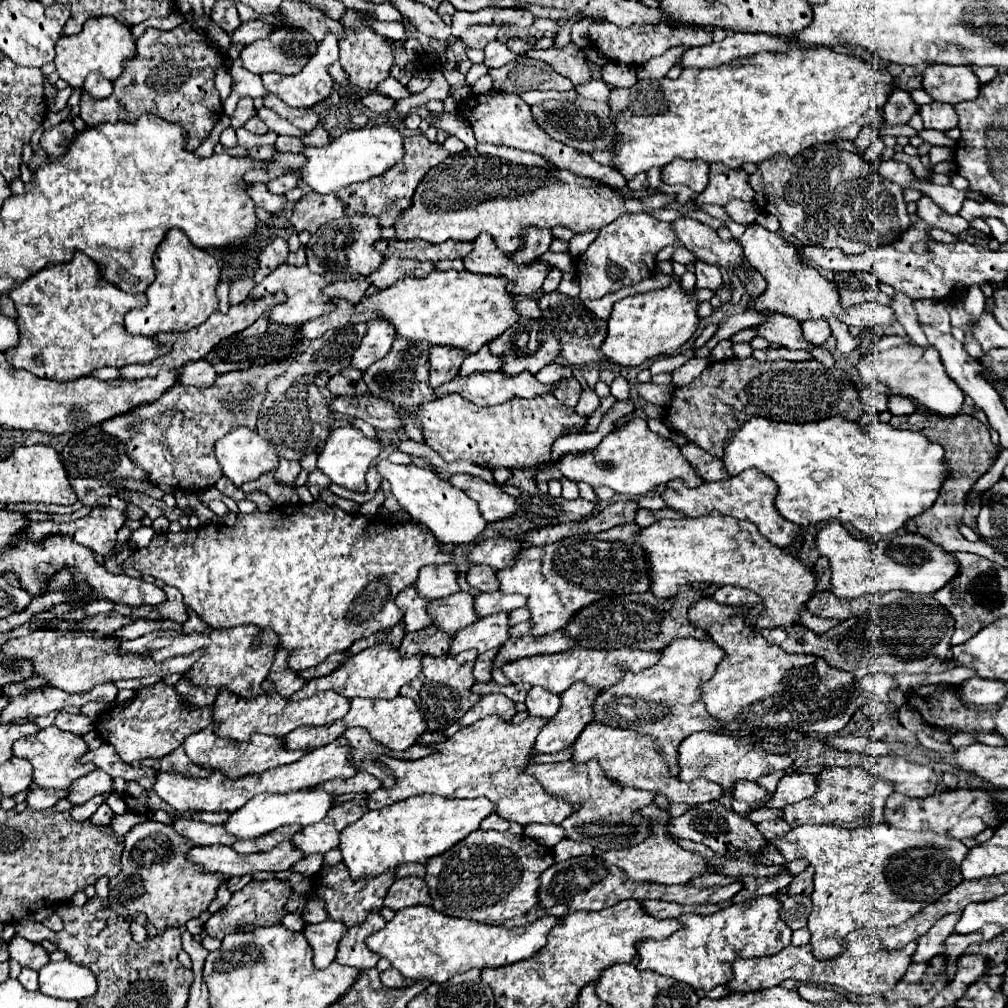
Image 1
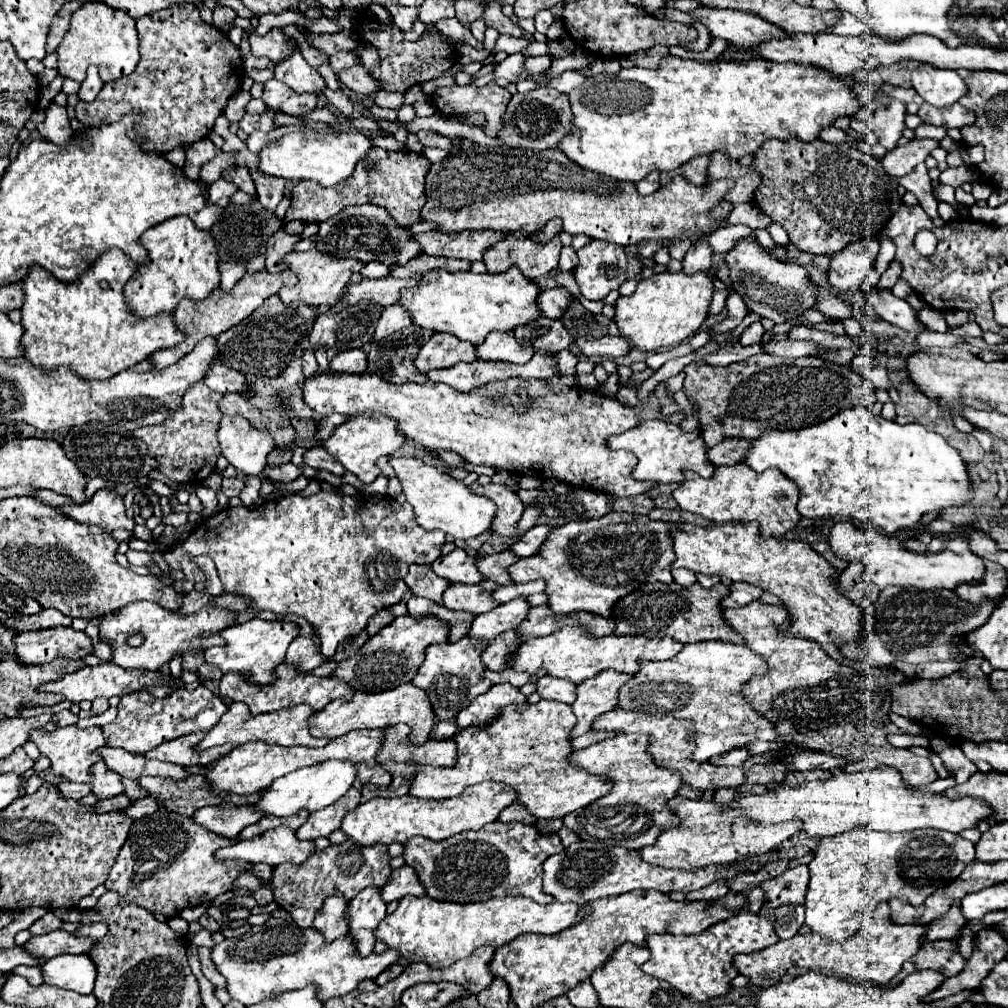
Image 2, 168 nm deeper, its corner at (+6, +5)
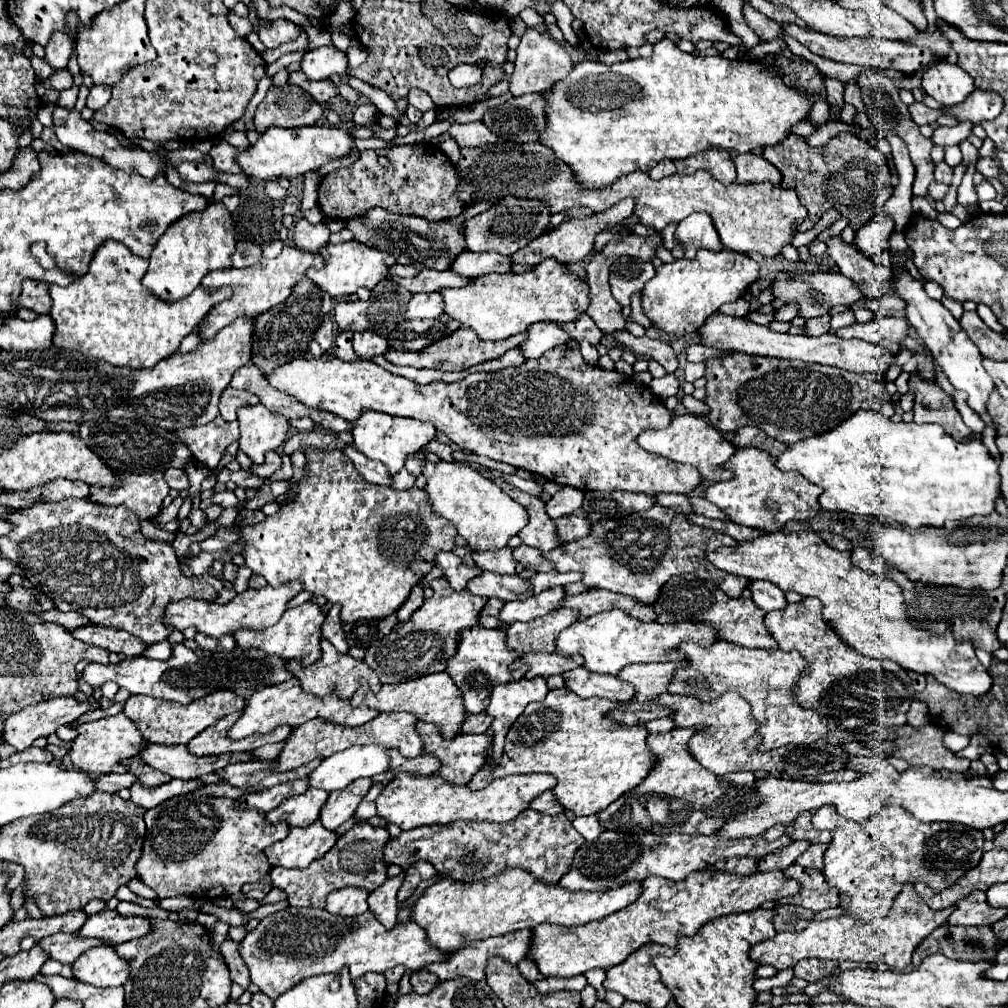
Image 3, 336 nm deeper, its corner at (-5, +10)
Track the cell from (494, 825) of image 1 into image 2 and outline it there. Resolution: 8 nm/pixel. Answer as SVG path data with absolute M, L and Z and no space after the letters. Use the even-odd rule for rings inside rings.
M515 803L515 805L509 805L501 811L499 821L505 821L505 823L507 821L519 821L519 823L525 823L525 825L533 825L537 819L533 815L529 815L519 803Z

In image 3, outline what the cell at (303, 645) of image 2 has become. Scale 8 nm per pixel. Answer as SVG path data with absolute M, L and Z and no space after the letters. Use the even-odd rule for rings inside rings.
M332 606L324 624L322 624L322 636L326 640L330 640L338 652L346 654L348 652L348 644L346 644L346 638L344 638L344 628L342 628L342 622L340 622L340 606Z

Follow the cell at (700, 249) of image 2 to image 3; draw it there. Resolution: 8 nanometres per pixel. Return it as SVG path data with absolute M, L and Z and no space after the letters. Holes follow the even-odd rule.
M696 212L696 214L688 216L686 220L682 220L678 224L676 238L684 246L686 258L692 258L700 246L712 248L712 250L716 250L716 248L720 250L720 246L722 246L710 214L702 214L702 212Z

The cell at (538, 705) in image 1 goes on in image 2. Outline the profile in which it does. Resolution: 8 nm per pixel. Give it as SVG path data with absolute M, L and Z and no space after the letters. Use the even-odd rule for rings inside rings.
M539 677L535 681L535 691L551 701L559 701L559 703L573 703L575 701L575 683L565 681L565 679L555 679L555 677Z

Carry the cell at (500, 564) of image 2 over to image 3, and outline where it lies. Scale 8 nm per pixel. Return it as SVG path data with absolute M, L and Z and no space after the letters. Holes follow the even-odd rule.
M526 544L514 548L514 558L532 572L550 572L550 570L554 570L554 562L544 558L544 554L540 550L534 550Z

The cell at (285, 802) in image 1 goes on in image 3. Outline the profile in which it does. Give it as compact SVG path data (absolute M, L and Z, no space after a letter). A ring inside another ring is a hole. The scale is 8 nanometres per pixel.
M380 744L368 746L350 746L344 752L336 752L330 758L324 758L322 764L308 776L312 788L322 788L326 792L342 790L350 782L376 776L390 768L388 748Z

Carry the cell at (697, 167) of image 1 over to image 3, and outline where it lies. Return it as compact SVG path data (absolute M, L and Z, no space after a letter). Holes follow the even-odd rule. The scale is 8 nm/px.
M706 150L702 154L696 154L684 160L684 166L686 166L686 172L694 172L702 168L714 174L714 178L718 178L718 182L722 184L732 184L736 180L736 168L734 168L732 158L718 150Z

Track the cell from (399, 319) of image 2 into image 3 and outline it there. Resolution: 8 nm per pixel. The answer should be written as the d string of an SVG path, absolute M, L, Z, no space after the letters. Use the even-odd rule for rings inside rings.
M438 292L434 294L414 294L408 304L406 318L438 318L444 312L444 300Z

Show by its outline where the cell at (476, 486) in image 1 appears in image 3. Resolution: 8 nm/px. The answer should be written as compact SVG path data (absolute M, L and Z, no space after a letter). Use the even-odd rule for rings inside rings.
M512 488L508 494L516 502L520 502L530 514L530 524L526 528L522 528L520 534L518 534L524 544L534 546L534 548L538 548L542 552L548 552L548 550L562 544L562 540L556 534L556 524L546 514L546 504L540 498L534 498L534 496L518 490L518 488Z

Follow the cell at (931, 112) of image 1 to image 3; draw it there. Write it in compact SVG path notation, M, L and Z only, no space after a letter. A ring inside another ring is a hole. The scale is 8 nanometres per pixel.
M974 90L962 104L948 108L948 112L956 120L970 120L974 124L980 124L982 120L996 118L1004 108L1004 100L1000 100L1000 94L988 92L988 90Z

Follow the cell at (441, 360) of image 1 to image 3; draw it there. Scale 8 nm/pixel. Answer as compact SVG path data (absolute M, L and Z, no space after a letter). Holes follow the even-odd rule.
M460 328L454 334L434 342L432 346L420 350L420 352L398 352L398 350L388 350L384 354L384 358L392 364L400 364L400 366L414 366L414 368L434 368L434 370L442 370L442 372L460 372L460 370L468 370L470 366L476 366L480 362L488 362L492 358L502 356L504 352L508 352L510 348L516 348L524 342L528 334L516 334L512 338L506 340L498 340L498 342L484 342L478 338L478 334L470 328Z

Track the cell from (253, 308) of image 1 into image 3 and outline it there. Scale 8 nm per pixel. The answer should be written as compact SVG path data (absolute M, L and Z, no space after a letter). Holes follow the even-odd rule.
M284 246L284 250L274 258L274 260L268 260L268 258L262 258L256 266L250 266L250 268L242 268L242 270L236 270L236 268L226 268L226 270L216 270L212 274L208 274L204 280L202 280L202 286L206 288L220 288L220 286L232 286L234 288L234 296L230 300L224 300L220 304L216 304L210 314L204 318L204 322L200 324L202 328L202 342L204 340L210 340L218 330L222 330L224 326L232 324L236 318L240 316L248 316L248 318L256 318L260 314L264 314L266 310L270 310L272 306L284 302L290 294L292 294L292 286L306 274L308 268L320 268L324 266L324 258L320 254L312 254L312 252L306 252L306 250L300 250L298 246Z

